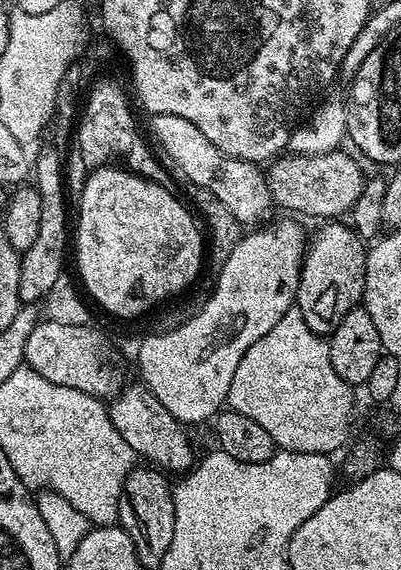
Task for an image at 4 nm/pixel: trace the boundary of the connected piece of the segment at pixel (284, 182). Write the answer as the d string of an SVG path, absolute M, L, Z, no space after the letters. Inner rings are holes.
M345 149L318 155L286 154L268 164L267 178L270 198L276 206L278 203L285 210L282 212L297 217L314 215L317 221L333 221L348 216L367 181L367 175L361 172L360 165Z

